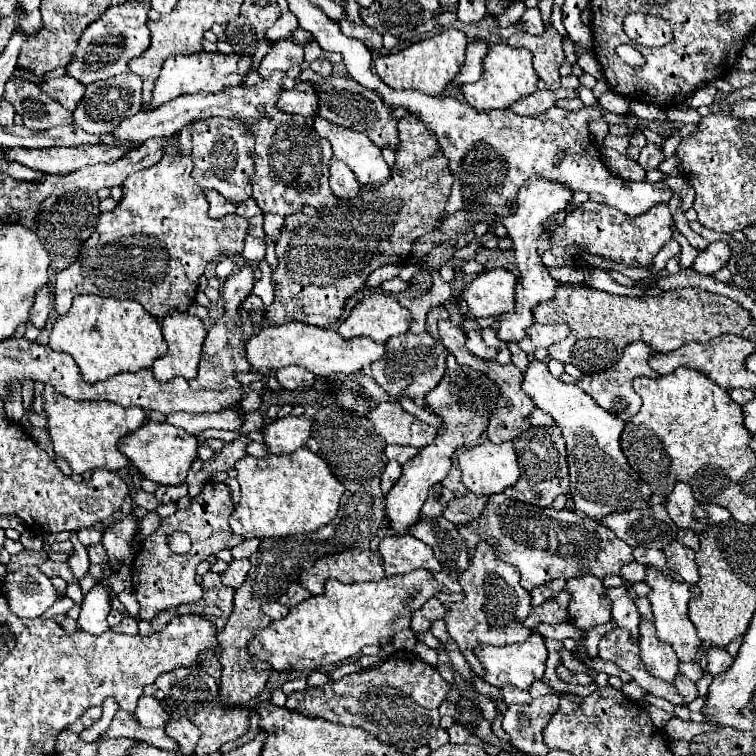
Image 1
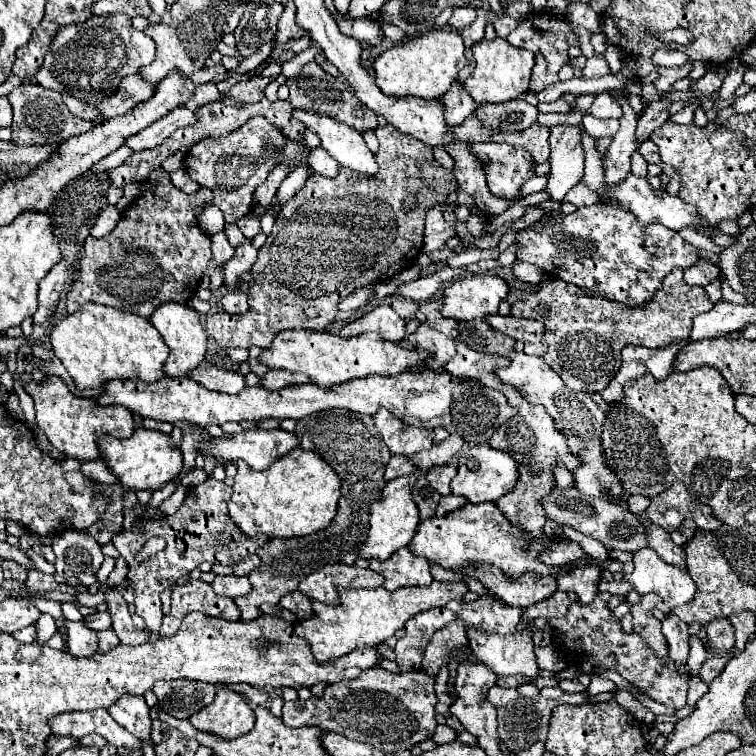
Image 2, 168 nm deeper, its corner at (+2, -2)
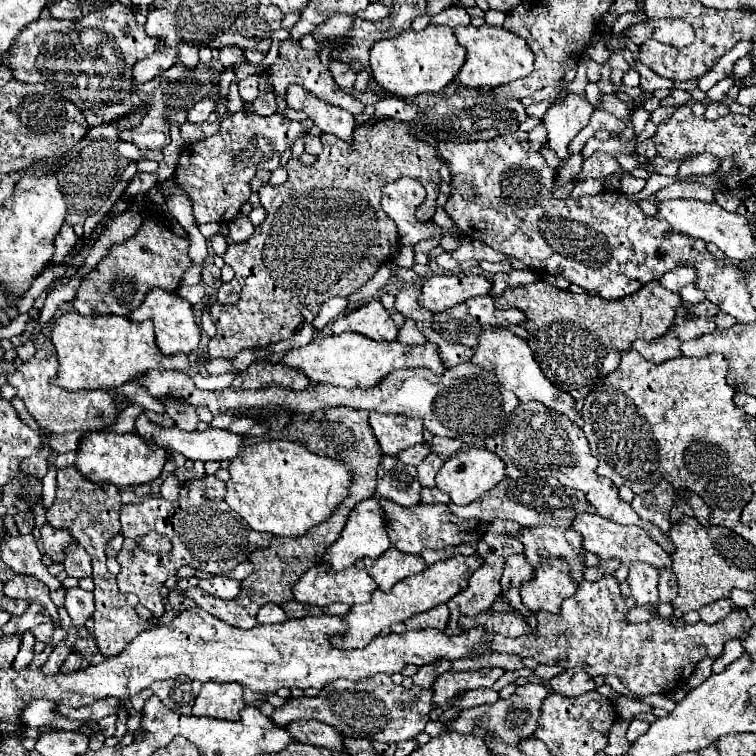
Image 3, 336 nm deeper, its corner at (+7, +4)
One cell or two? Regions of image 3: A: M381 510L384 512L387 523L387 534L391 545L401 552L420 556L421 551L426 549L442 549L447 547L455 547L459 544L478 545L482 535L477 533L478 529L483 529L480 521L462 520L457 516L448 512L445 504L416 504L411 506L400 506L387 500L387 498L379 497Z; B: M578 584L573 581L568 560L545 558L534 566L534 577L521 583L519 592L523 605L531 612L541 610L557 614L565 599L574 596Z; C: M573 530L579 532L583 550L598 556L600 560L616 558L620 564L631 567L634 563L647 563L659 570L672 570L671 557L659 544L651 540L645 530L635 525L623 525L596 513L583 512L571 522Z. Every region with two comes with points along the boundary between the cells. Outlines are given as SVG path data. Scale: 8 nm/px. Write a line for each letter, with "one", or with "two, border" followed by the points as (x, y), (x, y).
A: one
B: one
C: one

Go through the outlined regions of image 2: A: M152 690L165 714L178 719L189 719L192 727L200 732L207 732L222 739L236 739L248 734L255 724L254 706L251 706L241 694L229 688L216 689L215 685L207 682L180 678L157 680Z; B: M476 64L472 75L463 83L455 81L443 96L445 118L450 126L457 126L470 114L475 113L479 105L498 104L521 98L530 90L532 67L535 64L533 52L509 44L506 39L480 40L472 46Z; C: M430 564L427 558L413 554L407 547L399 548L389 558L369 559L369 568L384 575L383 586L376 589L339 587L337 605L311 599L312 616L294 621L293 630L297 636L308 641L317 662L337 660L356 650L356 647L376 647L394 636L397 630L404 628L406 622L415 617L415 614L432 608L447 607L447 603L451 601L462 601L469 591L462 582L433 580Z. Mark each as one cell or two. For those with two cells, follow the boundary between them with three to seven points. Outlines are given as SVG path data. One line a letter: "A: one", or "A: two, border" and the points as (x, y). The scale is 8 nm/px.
A: two, border (217, 689), (213, 700), (188, 718)
B: two, border (463, 83), (463, 87), (469, 96), (479, 104)
C: two, border (433, 580), (428, 584), (406, 585), (392, 591), (382, 587)

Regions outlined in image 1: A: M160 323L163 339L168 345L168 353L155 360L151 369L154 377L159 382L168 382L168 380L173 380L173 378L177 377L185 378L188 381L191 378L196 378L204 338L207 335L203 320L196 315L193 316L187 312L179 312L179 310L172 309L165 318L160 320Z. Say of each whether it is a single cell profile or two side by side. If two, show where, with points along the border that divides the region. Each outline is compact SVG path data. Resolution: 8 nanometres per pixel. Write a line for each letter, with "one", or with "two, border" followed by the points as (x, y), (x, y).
A: one

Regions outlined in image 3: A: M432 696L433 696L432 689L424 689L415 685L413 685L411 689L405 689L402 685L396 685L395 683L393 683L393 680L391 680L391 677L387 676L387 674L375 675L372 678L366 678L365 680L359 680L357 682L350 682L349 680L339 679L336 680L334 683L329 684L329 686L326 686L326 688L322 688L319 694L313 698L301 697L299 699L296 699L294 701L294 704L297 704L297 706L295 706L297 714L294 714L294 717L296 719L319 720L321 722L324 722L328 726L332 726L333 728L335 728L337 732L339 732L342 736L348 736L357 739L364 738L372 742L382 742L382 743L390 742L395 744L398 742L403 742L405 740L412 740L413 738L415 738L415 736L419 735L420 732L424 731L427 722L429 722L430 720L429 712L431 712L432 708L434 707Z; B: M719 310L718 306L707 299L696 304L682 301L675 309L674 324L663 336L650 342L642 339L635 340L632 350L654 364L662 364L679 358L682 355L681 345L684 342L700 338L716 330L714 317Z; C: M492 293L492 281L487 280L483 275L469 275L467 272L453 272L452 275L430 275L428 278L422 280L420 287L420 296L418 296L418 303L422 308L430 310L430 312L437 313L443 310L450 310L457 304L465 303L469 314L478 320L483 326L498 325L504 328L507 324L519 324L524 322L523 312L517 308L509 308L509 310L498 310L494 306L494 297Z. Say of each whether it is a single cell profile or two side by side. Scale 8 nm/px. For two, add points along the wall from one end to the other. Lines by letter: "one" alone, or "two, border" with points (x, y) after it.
A: one
B: one
C: two, border (490, 294), (473, 296), (463, 302)

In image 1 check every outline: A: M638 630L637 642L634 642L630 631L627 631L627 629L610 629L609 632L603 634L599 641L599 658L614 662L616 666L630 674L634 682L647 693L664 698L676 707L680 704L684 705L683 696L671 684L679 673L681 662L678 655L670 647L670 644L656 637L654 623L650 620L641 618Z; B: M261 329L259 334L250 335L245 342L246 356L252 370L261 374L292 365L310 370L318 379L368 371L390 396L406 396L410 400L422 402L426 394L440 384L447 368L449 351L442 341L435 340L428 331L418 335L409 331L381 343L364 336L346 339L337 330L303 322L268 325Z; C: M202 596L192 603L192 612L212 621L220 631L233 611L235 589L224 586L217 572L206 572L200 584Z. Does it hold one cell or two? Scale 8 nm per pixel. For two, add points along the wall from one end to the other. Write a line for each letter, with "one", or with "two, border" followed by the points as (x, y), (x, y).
A: two, border (637, 642), (639, 655), (645, 667), (653, 675), (670, 683)
B: two, border (385, 343), (385, 353), (368, 370)
C: one

